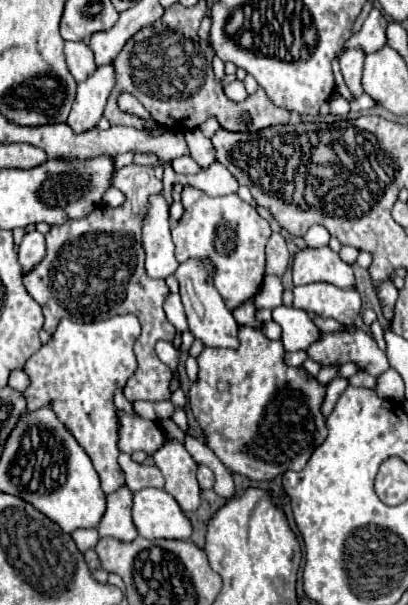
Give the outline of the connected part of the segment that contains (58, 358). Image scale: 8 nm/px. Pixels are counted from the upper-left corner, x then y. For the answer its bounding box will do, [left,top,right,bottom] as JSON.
[23,315,141,495]

